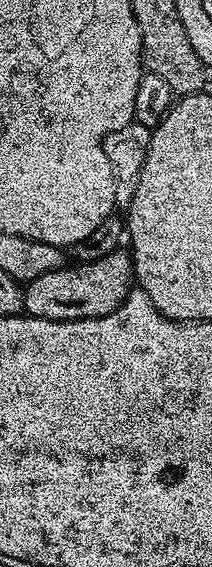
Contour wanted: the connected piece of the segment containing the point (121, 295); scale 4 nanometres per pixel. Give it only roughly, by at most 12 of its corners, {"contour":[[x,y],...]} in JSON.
{"contour":[[126,249],[23,286],[30,317],[113,312],[133,289]]}

